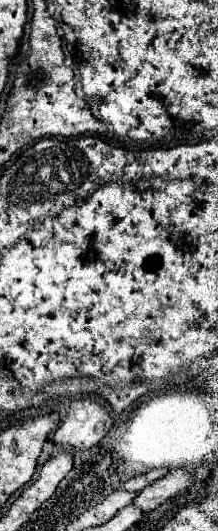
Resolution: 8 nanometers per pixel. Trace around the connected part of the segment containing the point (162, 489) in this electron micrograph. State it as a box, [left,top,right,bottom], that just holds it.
[135,469,193,511]

